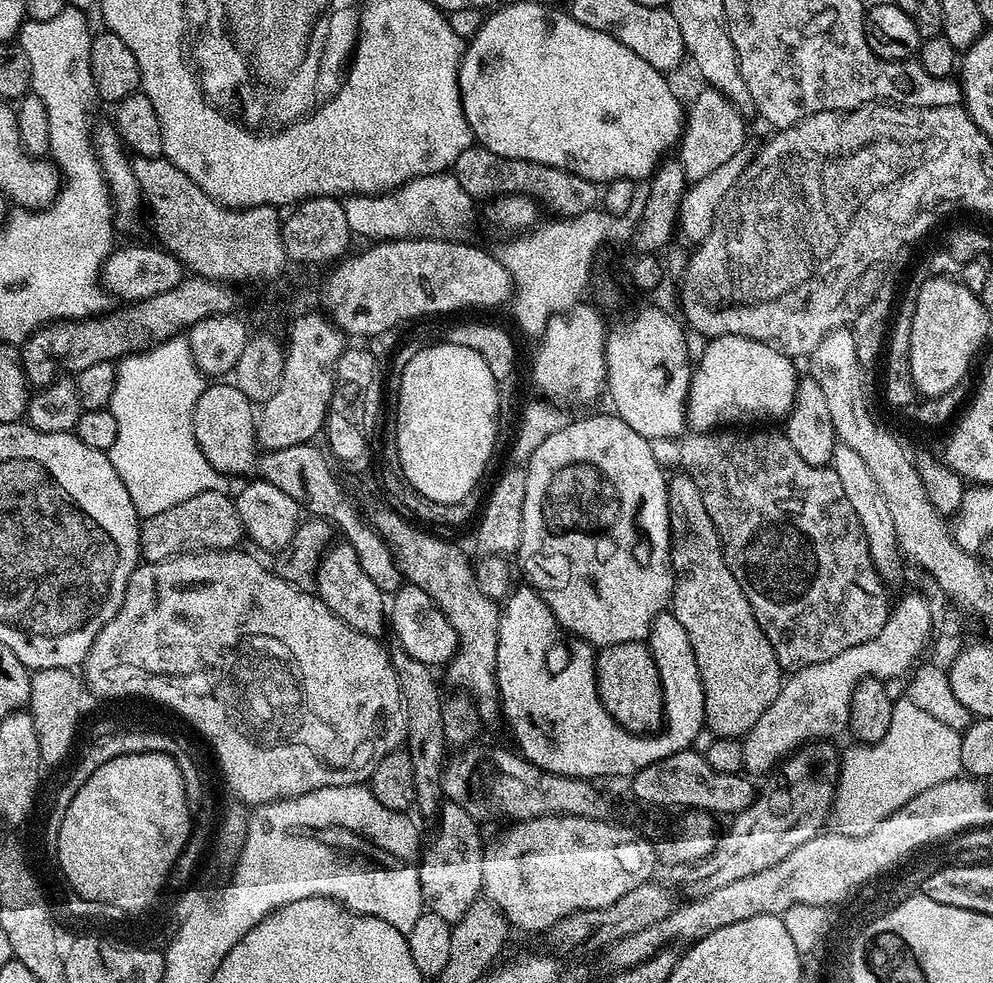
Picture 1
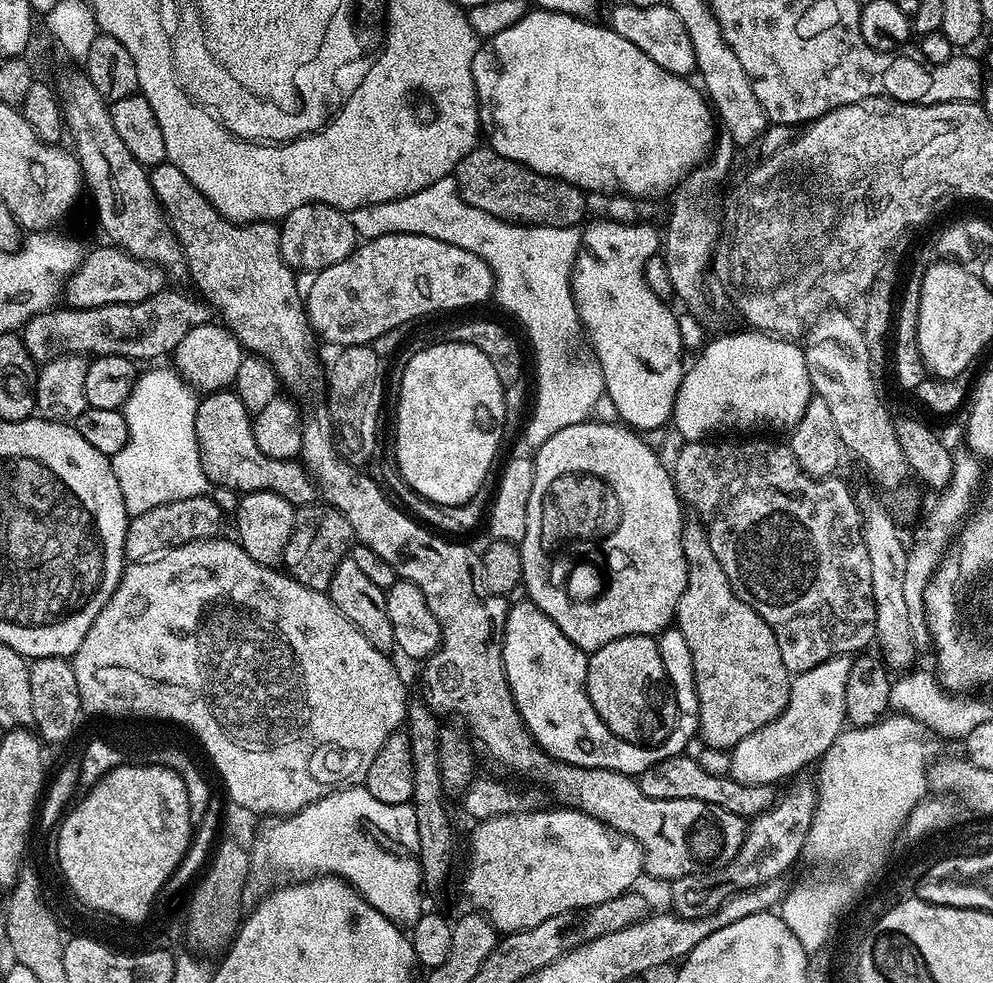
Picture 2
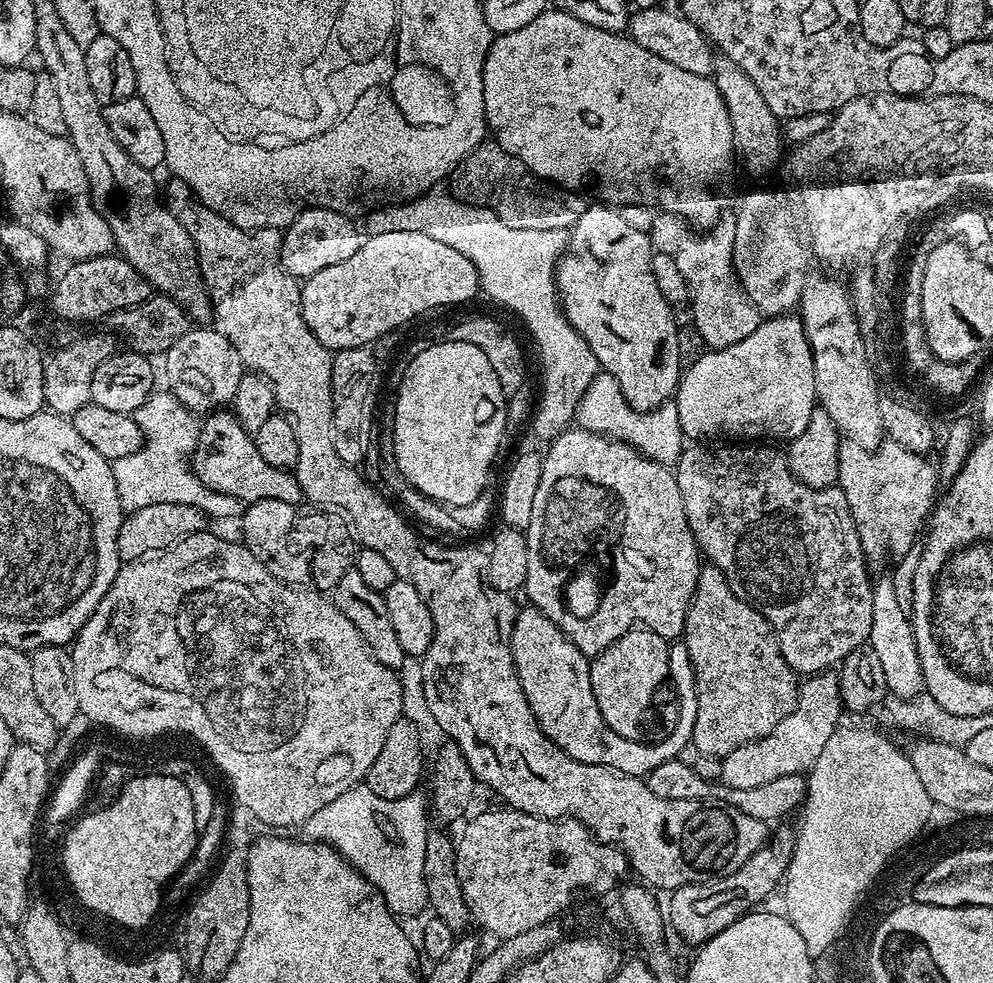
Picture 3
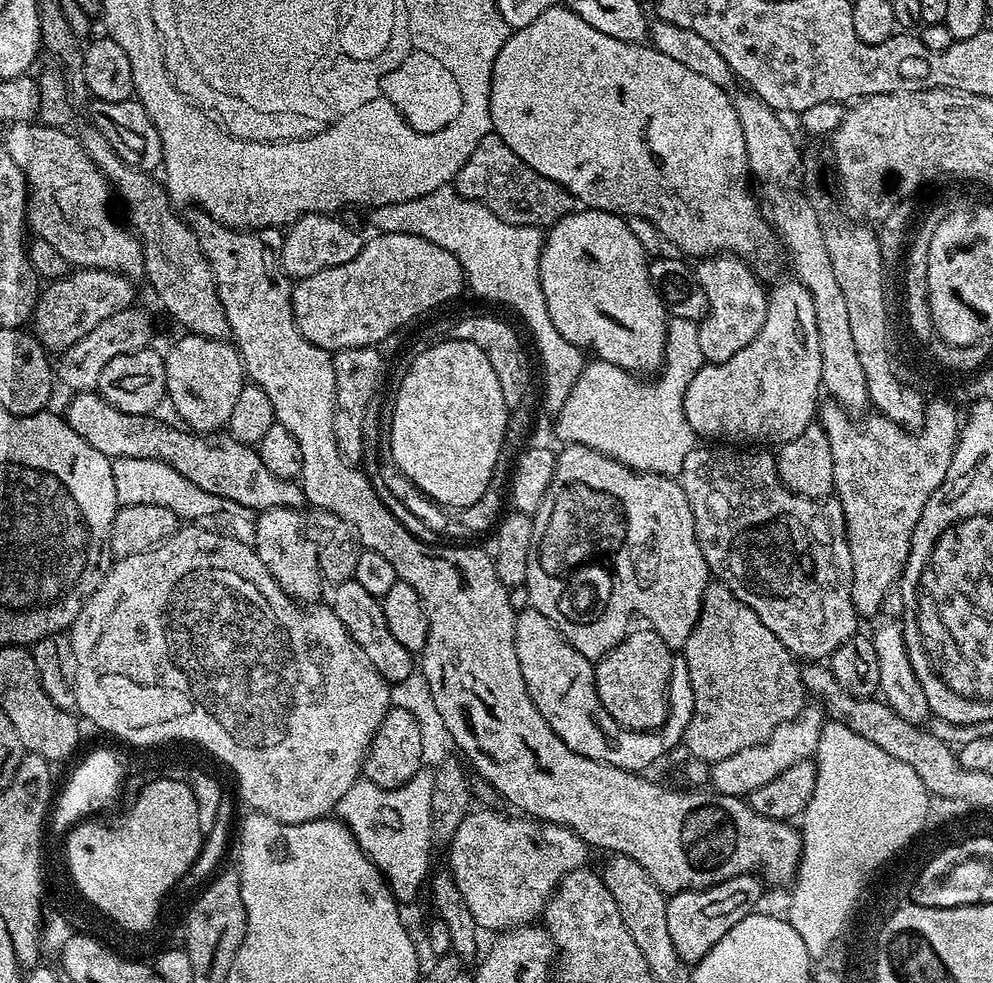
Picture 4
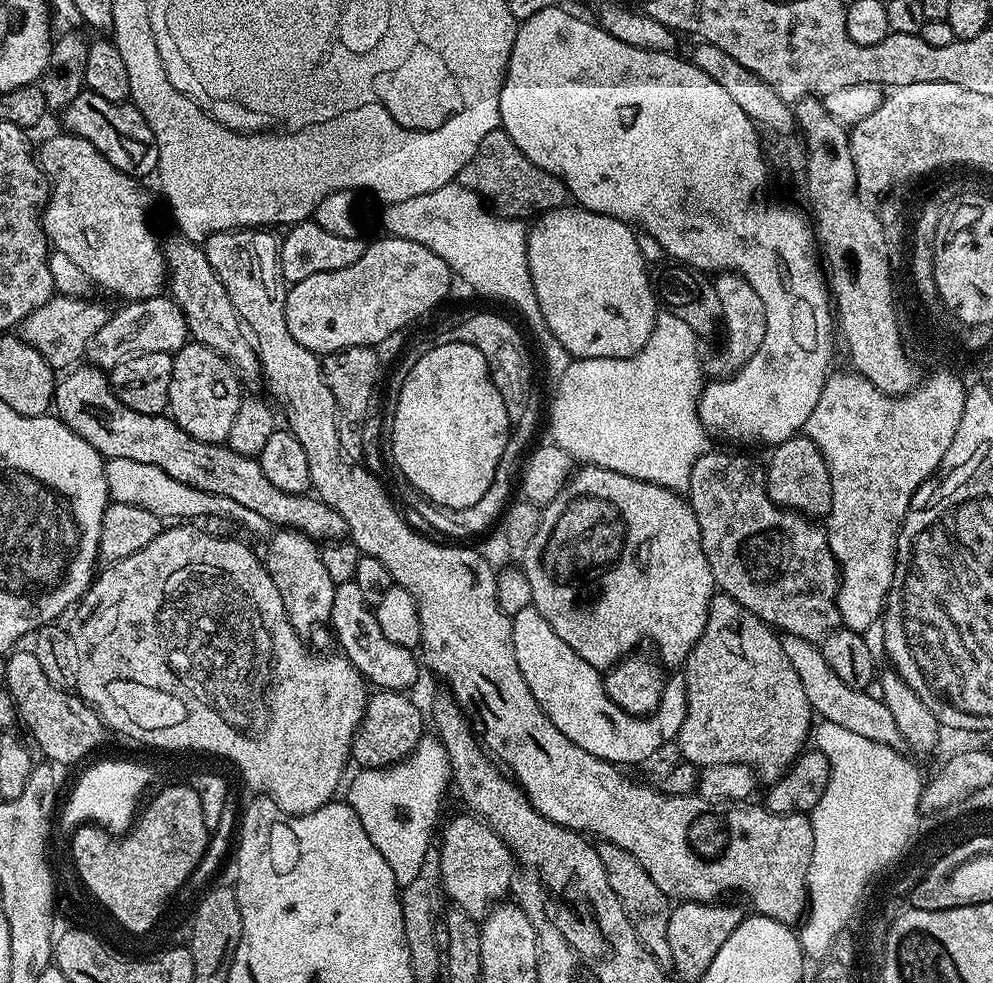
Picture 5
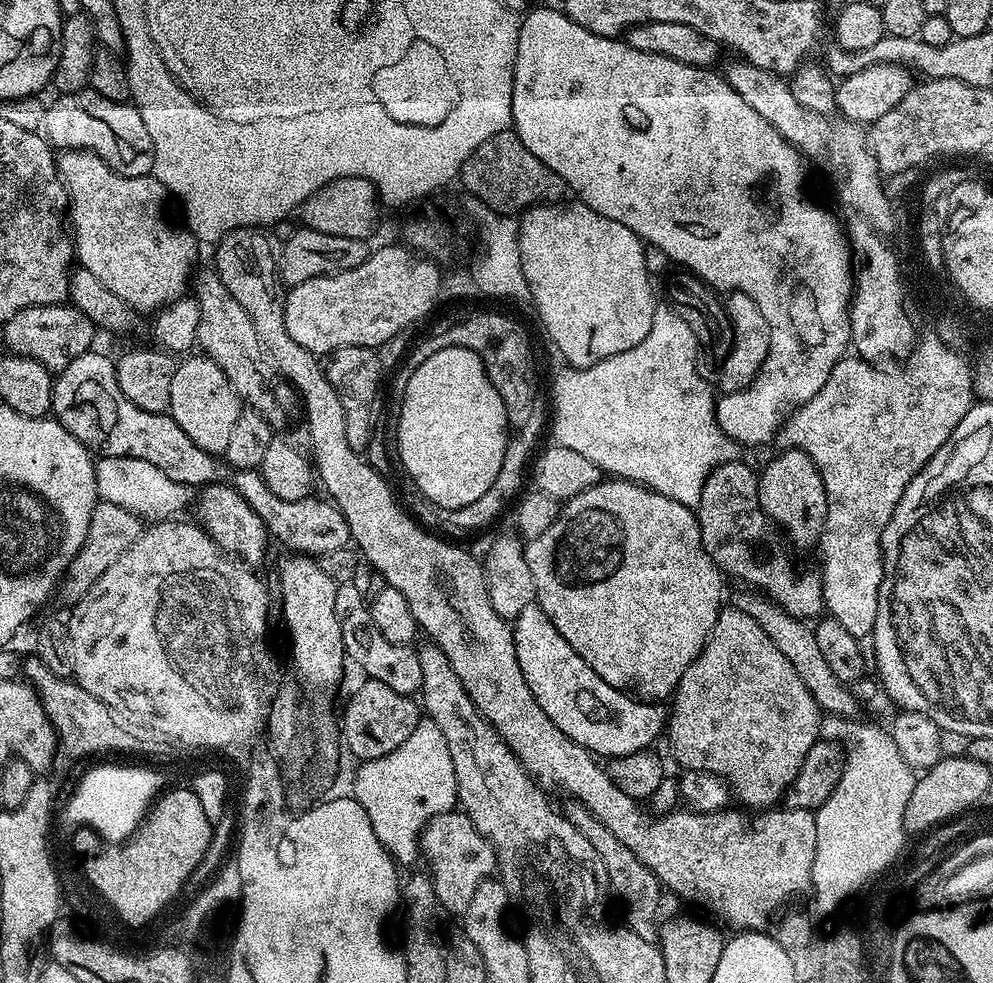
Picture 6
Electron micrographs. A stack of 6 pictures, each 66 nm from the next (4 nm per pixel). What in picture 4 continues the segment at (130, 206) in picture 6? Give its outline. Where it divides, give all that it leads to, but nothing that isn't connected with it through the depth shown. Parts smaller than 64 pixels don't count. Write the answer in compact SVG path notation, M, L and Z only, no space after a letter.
M33 122L30 124L14 124L7 129L8 132L2 136L2 143L6 146L6 150L10 154L10 158L14 158L14 162L22 170L24 181L28 183L28 219L27 227L36 231L35 235L39 239L50 242L50 246L54 246L54 250L58 250L58 254L62 254L62 258L66 258L69 265L75 266L77 269L82 268L101 268L102 270L110 270L111 272L120 272L129 278L140 278L144 275L144 255L140 249L139 239L123 223L116 224L116 220L112 217L112 212L108 209L108 196L110 197L110 185L104 179L104 173L96 167L96 163L86 154L86 150L80 145L79 139L75 135L72 136L68 130L64 128L50 128L47 124Z

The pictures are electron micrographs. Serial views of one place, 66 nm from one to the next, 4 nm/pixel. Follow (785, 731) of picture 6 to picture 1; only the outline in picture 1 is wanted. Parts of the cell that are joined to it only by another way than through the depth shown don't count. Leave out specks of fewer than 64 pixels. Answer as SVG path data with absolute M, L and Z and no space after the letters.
M687 474L679 475L676 477L673 475L668 481L668 513L670 514L670 534L672 535L672 570L676 574L676 585L672 588L670 611L674 618L678 618L678 622L682 622L682 626L686 626L686 634L690 638L690 646L694 646L694 658L698 662L698 672L702 682L702 690L704 691L704 718L707 727L709 729L713 728L713 733L716 736L743 738L752 729L754 722L758 722L758 718L762 718L762 714L774 702L774 698L778 698L782 683L782 669L778 658L774 654L774 646L770 646L762 626L756 620L756 615L746 598L746 594L742 594L742 586L738 586L738 578L734 578L734 574L726 562L724 549L720 547L720 535L714 526L714 522L710 522L710 514L706 510L706 505L702 503L702 494L698 494L698 486L694 486L694 482Z

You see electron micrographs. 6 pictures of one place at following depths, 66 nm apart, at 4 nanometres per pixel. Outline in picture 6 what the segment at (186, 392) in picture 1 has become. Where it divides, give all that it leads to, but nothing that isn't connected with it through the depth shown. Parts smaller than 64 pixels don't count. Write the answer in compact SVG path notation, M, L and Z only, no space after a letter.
M100 456L95 461L95 466L97 497L106 502L114 502L114 506L122 506L122 510L130 510L141 522L171 520L179 517L183 513L180 511L188 504L189 485L179 484L170 478L166 478L166 474L162 474L162 470L158 470L158 466L150 466L150 462L142 462L142 458L134 458L133 456Z

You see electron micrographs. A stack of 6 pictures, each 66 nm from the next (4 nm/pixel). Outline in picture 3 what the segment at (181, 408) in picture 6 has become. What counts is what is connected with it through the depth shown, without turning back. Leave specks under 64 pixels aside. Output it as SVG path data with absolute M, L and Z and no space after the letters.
M192 326L189 327L186 334L182 334L182 338L178 338L178 342L174 342L174 346L170 346L168 352L163 353L162 360L164 360L164 372L168 375L167 387L170 389L173 396L177 396L182 404L190 409L194 414L211 414L217 410L223 409L225 406L231 405L234 398L234 390L238 390L238 382L242 382L245 374L245 366L242 358L238 358L238 350L234 350L234 346L230 342L230 338L226 338L220 333L220 329L215 326Z

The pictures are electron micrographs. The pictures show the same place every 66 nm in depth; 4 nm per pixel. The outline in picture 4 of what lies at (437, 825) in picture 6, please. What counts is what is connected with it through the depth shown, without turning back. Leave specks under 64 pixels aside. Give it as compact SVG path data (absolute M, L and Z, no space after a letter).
M470 811L454 832L453 840L446 851L449 864L447 867L454 882L458 884L458 890L462 890L462 899L466 901L470 914L474 914L477 928L489 928L492 934L539 921L543 917L548 900L562 882L564 875L575 868L585 867L587 860L584 859L590 855L590 849L584 840L561 824L545 824L531 818L512 816L499 816L496 812Z

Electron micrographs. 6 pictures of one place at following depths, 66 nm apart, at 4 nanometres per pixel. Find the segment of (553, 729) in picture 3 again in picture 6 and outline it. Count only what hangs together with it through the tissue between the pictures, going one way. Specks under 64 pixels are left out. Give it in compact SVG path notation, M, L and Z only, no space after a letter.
M530 604L518 614L512 624L512 637L518 654L518 666L522 666L522 678L526 678L530 694L534 694L538 706L546 710L546 718L550 718L550 722L554 722L554 726L558 726L558 730L562 730L566 738L600 758L615 758L643 752L651 749L652 743L659 736L661 739L666 728L665 709L663 712L660 709L663 707L659 703L633 698L627 691L602 682L602 678L598 678L598 674L594 674L594 670L586 666L586 662L574 650L574 646L570 646L570 642L566 642L566 638L558 634L554 622L550 622L550 618L541 610L539 604Z

